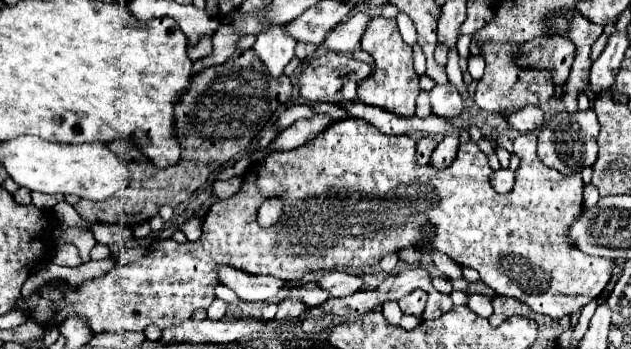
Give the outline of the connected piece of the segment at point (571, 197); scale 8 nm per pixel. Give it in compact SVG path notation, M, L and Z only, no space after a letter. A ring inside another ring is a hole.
M346 117L342 121L334 121L324 133L320 133L314 141L298 147L298 149L292 149L292 151L272 151L270 155L264 155L262 159L254 161L248 171L244 173L244 181L242 181L242 187L236 195L232 195L230 199L224 199L224 201L218 201L214 203L208 213L204 215L204 225L202 225L202 237L198 241L188 241L188 243L176 243L174 239L156 239L150 247L148 247L148 255L144 255L142 259L138 261L132 261L132 263L126 263L126 261L118 261L114 265L114 269L110 269L108 273L96 277L96 279L90 279L90 281L84 281L80 287L70 287L68 283L48 283L48 285L42 285L38 287L30 297L20 297L18 301L18 307L16 309L22 309L26 311L26 315L42 325L42 327L56 327L60 325L62 321L66 321L68 317L80 317L86 321L86 325L92 329L92 333L110 333L110 331L138 331L142 333L148 325L156 325L160 329L170 329L186 319L192 317L192 313L196 309L208 309L210 303L216 299L216 293L214 293L214 287L220 283L218 279L218 273L214 271L214 267L218 265L230 265L234 269L240 269L240 271L246 271L250 275L274 275L274 277L280 277L284 281L298 281L300 277L304 277L306 273L314 273L314 271L332 271L332 269L344 269L344 267L354 267L354 269L364 269L364 267L370 267L374 263L378 263L384 255L390 255L390 253L398 253L400 249L406 249L406 247L420 247L422 243L422 227L424 225L430 225L434 229L434 237L432 237L432 245L436 251L448 255L450 259L454 259L458 265L462 267L470 267L470 269L476 269L482 277L482 281L492 289L496 291L496 295L504 295L504 297L514 297L514 299L520 299L522 303L526 303L532 311L536 313L542 313L542 315L548 315L552 319L562 319L562 317L572 317L574 313L578 313L584 305L588 305L592 299L598 299L600 293L604 291L604 287L608 285L610 277L612 277L612 269L614 269L614 261L608 259L608 257L592 257L592 255L586 255L582 251L578 251L574 247L574 241L570 239L568 231L570 231L570 225L578 219L578 215L582 215L582 177L580 173L572 173L572 175L562 175L550 167L546 167L538 155L536 155L536 135L534 133L526 133L525 135L518 136L513 142L514 154L520 157L520 167L516 169L516 183L514 183L514 189L510 193L496 193L492 187L490 187L490 175L492 175L492 169L488 165L488 157L484 155L484 151L474 143L474 141L468 141L468 143L462 143L458 147L458 155L456 159L452 161L450 167L446 169L434 169L430 165L416 165L416 143L408 137L408 135L386 135L382 131L378 131L374 125L370 125L368 121L364 119L356 119L356 117ZM268 197L280 197L282 199L282 219L274 225L274 227L260 227L258 225L258 207L262 205L264 199Z

